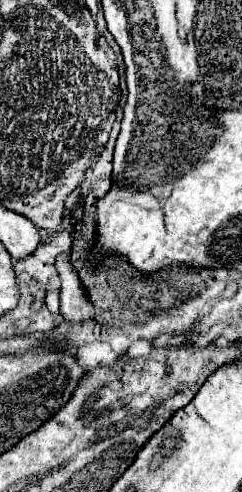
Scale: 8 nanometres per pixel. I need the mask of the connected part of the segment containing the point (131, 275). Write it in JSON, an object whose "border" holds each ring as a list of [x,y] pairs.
{"border":[[[87,211],[83,217],[83,227],[73,233],[73,247],[71,247],[71,259],[73,267],[79,273],[81,283],[87,289],[87,295],[95,307],[95,321],[103,325],[135,325],[135,323],[147,323],[155,311],[163,309],[169,311],[179,305],[179,301],[193,299],[201,293],[201,289],[207,287],[209,271],[199,271],[187,265],[173,265],[167,269],[161,269],[155,275],[143,275],[135,271],[125,259],[111,257],[103,259],[99,269],[91,269],[91,265],[85,261],[85,255],[89,253],[89,247],[95,237],[95,211]]]}

